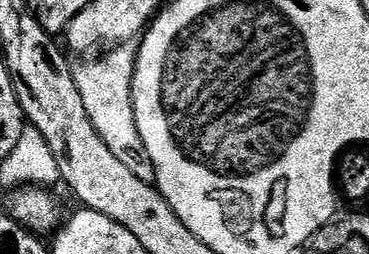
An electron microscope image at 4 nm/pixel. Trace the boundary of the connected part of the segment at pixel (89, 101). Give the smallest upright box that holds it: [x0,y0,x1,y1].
[75,44,154,183]

